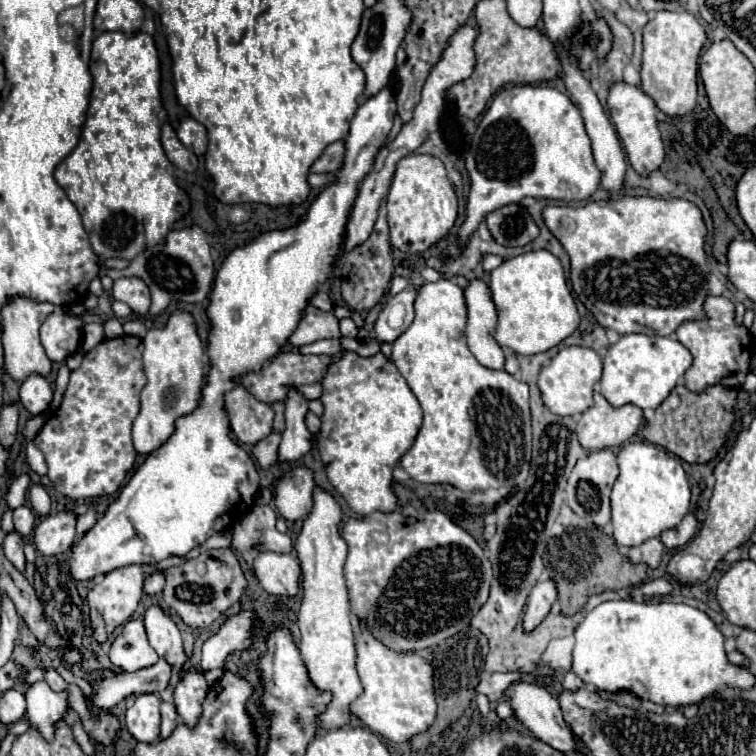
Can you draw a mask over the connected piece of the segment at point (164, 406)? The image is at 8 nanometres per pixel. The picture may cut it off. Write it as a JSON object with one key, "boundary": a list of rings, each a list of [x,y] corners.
{"boundary":[[[175,310],[163,328],[151,328],[143,338],[143,370],[147,384],[141,390],[141,412],[133,422],[133,446],[141,456],[157,450],[175,430],[175,420],[193,412],[201,402],[205,380],[205,348],[197,334],[195,318]]]}

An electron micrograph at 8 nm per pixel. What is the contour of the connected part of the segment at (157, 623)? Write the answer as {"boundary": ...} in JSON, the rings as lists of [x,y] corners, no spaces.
{"boundary":[[[149,606],[145,610],[145,630],[149,644],[155,648],[159,656],[163,656],[175,670],[181,670],[187,662],[187,656],[183,652],[181,634],[175,626],[175,622],[163,612],[161,606]]]}

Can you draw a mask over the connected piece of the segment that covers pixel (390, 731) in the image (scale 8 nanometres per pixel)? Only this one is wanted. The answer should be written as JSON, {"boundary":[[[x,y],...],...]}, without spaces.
{"boundary":[[[359,624],[357,634],[357,672],[363,684],[363,694],[351,704],[351,712],[375,734],[401,744],[427,732],[435,722],[437,702],[433,694],[431,664],[417,654],[389,650],[385,644],[375,640],[363,624]]]}

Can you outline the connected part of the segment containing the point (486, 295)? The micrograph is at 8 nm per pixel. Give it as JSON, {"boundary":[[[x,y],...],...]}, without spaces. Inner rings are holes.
{"boundary":[[[471,278],[463,292],[467,302],[467,346],[483,366],[501,370],[505,356],[493,336],[497,326],[497,310],[491,300],[489,286],[479,278]]]}

